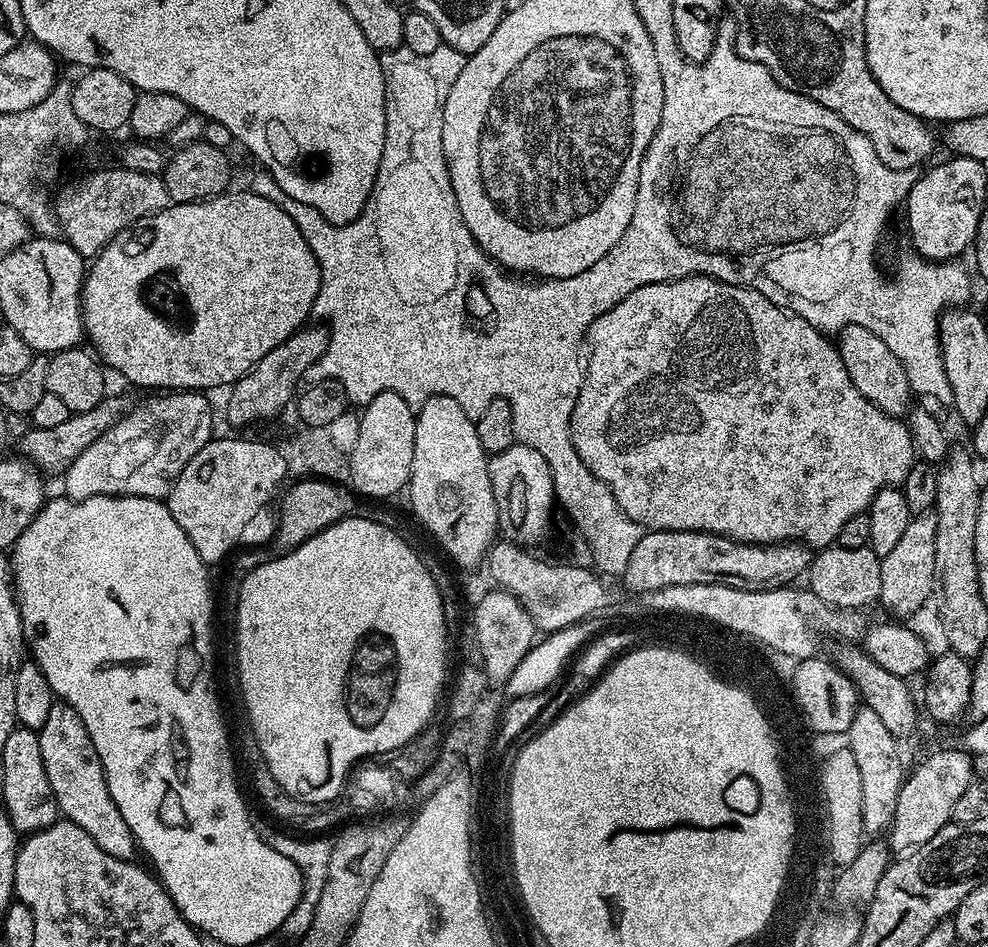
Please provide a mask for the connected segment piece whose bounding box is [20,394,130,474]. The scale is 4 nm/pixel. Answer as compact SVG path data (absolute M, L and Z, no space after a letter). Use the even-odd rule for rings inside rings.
M105 395L104 400L98 402L98 406L94 406L94 410L74 412L70 418L66 418L66 422L62 422L58 426L53 428L29 427L28 433L20 440L20 448L25 452L21 453L35 464L41 473L63 474L74 462L74 458L78 458L78 454L82 454L82 450L86 450L86 446L90 446L90 442L102 438L102 434L106 434L106 430L110 430L110 426L117 424L129 410L130 403L128 404L126 397Z

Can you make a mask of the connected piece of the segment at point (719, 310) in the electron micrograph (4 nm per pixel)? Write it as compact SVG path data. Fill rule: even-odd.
M684 276L680 280L667 280L642 286L638 290L634 290L634 294L626 294L626 298L622 298L622 302L618 302L618 306L606 310L606 314L594 318L594 322L588 327L584 384L580 387L578 402L574 406L574 414L572 415L572 441L576 453L579 454L580 460L586 462L586 466L595 476L604 480L606 486L610 486L620 509L645 530L653 532L712 532L715 536L728 536L731 540L737 540L743 544L779 544L797 540L812 550L835 545L838 530L842 530L842 525L849 518L867 513L874 494L878 494L878 490L903 485L906 474L910 474L912 465L917 463L918 455L907 423L903 419L886 414L857 390L854 382L850 382L850 374L846 374L846 366L842 366L839 347L833 341L831 344L828 340L831 339L825 333L819 332L814 326L810 326L810 322L806 322L806 318L795 316L788 309L770 302L770 298L766 298L758 290L745 288L742 284L727 284L721 280L715 280L713 276Z

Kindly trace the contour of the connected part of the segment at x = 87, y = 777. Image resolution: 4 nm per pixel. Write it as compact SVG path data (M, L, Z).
M57 702L46 718L46 726L38 730L38 735L46 778L63 819L86 830L86 834L90 834L90 838L94 838L102 850L114 854L114 858L132 860L138 852L136 839L132 837L130 826L126 826L118 806L114 806L98 750L94 750L94 742L78 710L69 704Z

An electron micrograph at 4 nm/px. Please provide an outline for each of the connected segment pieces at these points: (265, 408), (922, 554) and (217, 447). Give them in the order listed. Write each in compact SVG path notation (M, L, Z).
M305 326L294 333L286 342L274 346L266 358L259 360L241 380L231 385L228 396L228 420L236 428L248 428L263 420L272 420L284 407L293 403L297 395L296 383L305 379L308 368L317 356L328 349L328 329L324 326Z
M935 511L918 512L912 517L912 521L906 526L902 539L890 550L890 554L882 557L880 569L882 570L882 586L880 587L879 603L884 604L888 612L893 612L893 617L908 618L912 616L928 599L933 599L936 587L936 575L934 574L934 546L938 539L938 518Z
M213 438L206 446L202 446L202 450L198 450L198 454L194 454L194 458L190 458L190 462L186 462L182 474L178 474L167 494L166 503L170 514L174 514L174 522L178 522L182 530L186 530L186 538L194 542L194 550L198 550L204 563L215 566L219 560L227 558L228 551L243 538L252 519L271 502L272 495L281 491L280 483L288 475L287 458L279 447L276 449L274 445L263 444L260 440Z

